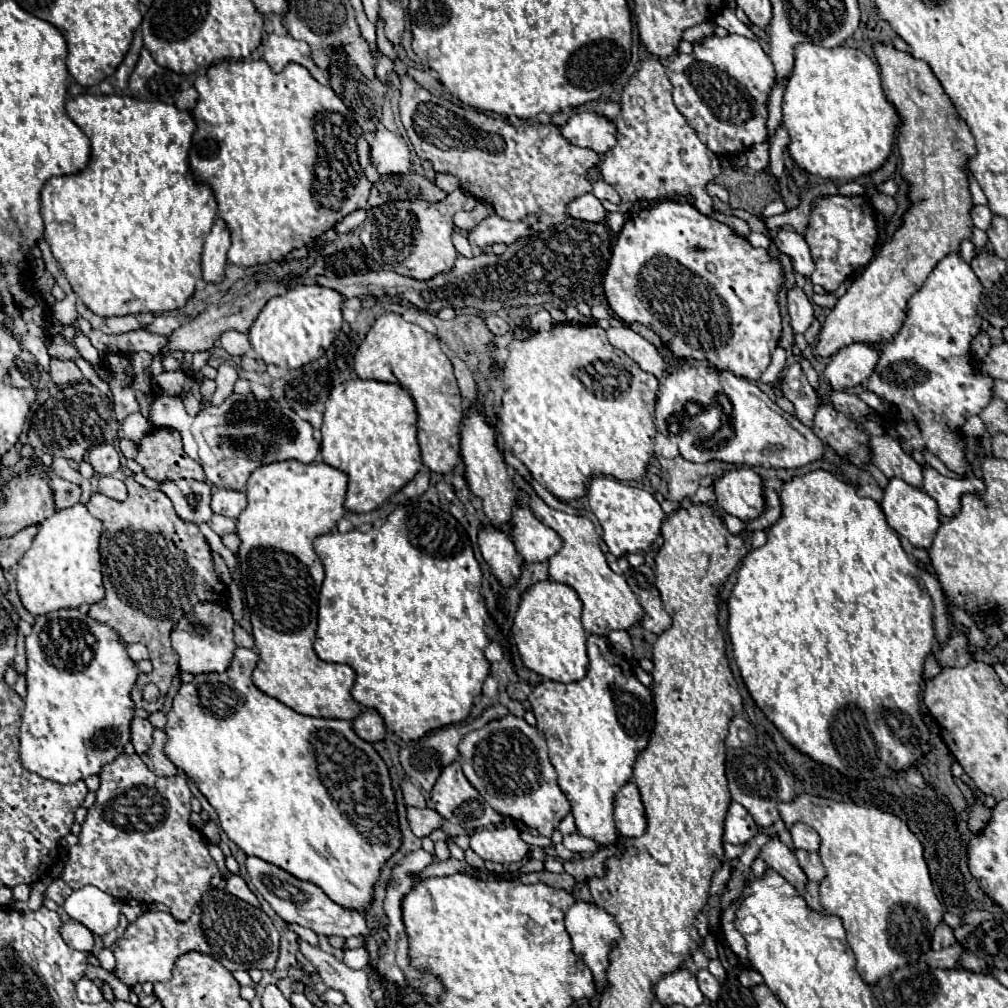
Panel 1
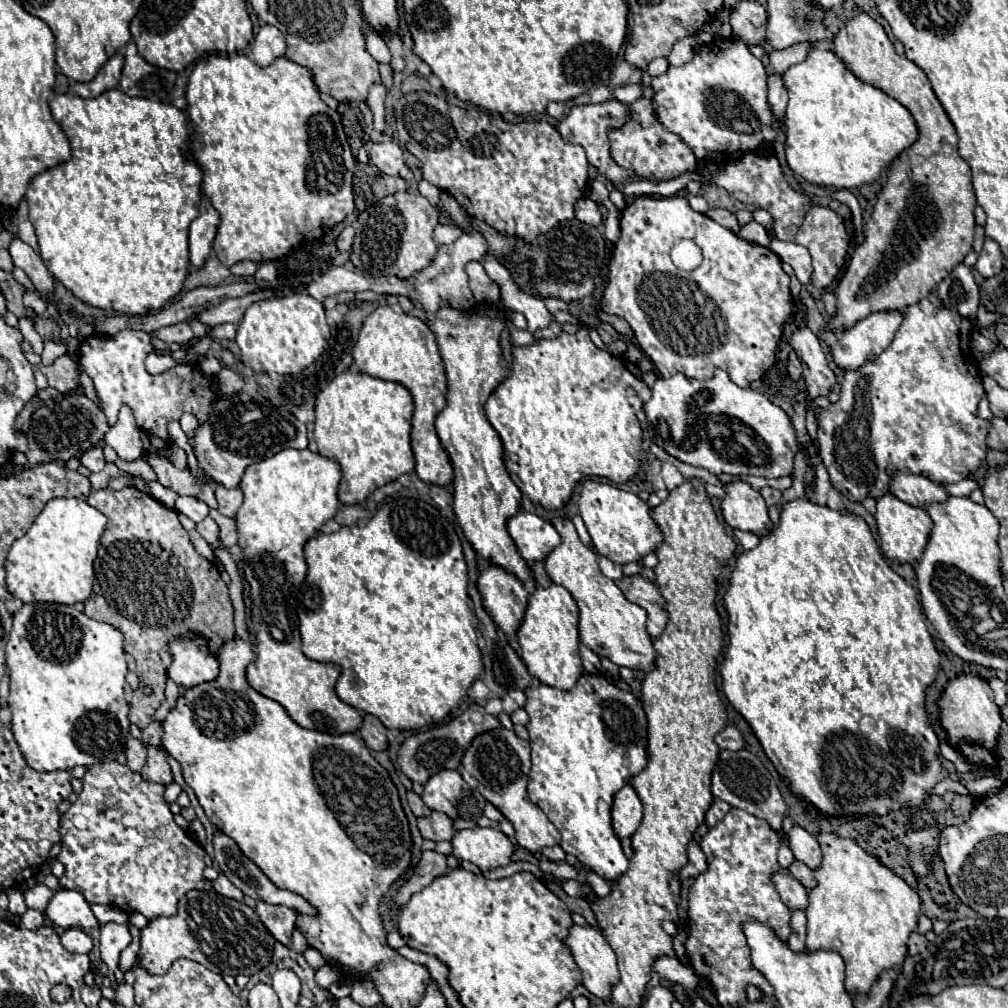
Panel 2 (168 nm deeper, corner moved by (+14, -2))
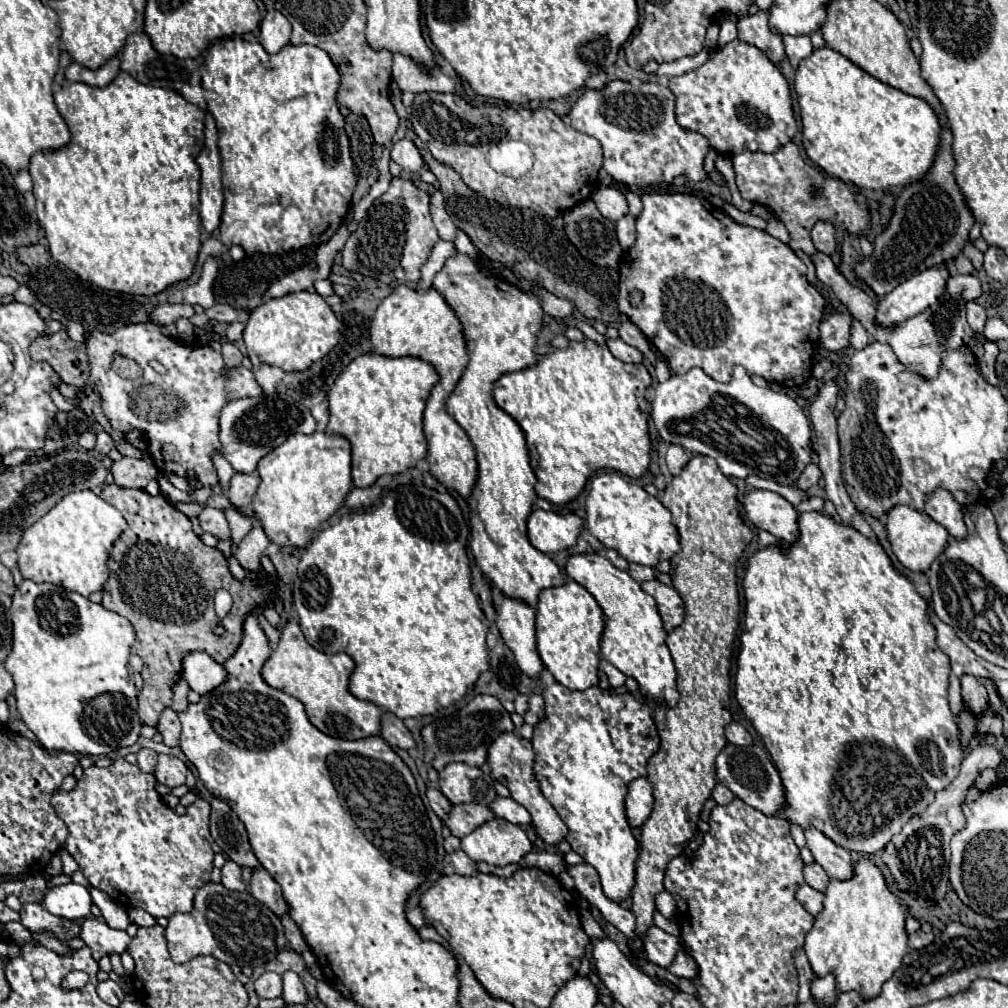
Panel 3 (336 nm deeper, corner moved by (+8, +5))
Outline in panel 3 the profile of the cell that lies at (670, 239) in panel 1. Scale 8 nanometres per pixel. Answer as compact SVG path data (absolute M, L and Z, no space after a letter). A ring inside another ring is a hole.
M655 192L655 194L643 194L641 202L643 202L643 210L635 220L637 240L625 252L625 256L621 258L621 264L619 264L619 274L621 274L621 278L619 278L619 310L623 314L627 314L631 318L631 322L647 336L647 340L653 344L653 348L665 358L665 362L671 368L671 372L673 374L685 374L689 368L699 366L699 368L705 370L705 374L709 374L717 382L729 382L733 366L741 364L741 366L745 366L749 376L757 374L757 376L763 376L769 382L773 380L773 382L779 382L783 386L801 386L801 384L805 384L809 380L809 376L811 376L811 356L813 356L813 350L815 350L817 340L819 340L819 322L821 322L821 312L823 312L825 300L807 282L807 278L805 278L807 268L795 256L795 252L787 244L783 244L781 240L769 236L763 230L737 224L731 216L727 216L721 208L717 210L703 196L657 194ZM633 290L641 292L641 300L639 300L637 306L631 306L631 302L629 302L629 292L633 292Z

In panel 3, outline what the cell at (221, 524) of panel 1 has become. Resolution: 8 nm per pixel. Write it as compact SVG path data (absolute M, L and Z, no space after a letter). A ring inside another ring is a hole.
M203 508L203 512L199 514L199 524L201 524L203 532L213 534L219 540L215 548L225 558L231 558L231 530L229 530L225 514L217 508Z

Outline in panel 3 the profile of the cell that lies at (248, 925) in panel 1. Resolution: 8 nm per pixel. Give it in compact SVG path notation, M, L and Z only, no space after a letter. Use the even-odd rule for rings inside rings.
M205 884L197 890L193 910L173 914L165 928L165 940L173 962L183 964L193 956L213 956L229 966L257 968L273 960L287 944L281 920L257 902L249 892L233 892L223 884Z

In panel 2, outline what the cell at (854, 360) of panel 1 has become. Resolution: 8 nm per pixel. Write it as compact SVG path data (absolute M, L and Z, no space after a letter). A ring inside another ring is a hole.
M899 309L877 311L877 313L871 313L869 317L865 317L861 321L857 321L851 329L847 329L845 333L839 335L839 341L833 347L833 359L835 359L837 367L841 367L841 369L859 369L863 363L877 357L893 341L895 331L899 329L901 323L903 323L903 311L899 311Z

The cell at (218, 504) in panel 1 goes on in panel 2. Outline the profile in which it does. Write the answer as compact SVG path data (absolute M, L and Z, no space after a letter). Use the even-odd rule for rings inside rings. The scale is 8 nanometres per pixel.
M217 485L217 487L215 487L215 495L217 495L217 503L219 503L217 511L219 511L221 515L235 517L235 515L237 515L237 509L239 509L241 503L243 503L243 493L241 493L241 489L239 489L239 487L227 489L227 487L223 487L223 485Z

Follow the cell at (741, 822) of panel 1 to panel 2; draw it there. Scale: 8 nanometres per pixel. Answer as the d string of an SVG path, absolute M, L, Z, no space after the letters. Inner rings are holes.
M713 799L711 807L707 809L707 815L705 815L705 823L707 823L709 827L717 825L717 821L721 821L721 819L725 817L725 813L729 813L729 809L731 809L731 807L729 807L725 801L721 801L721 799Z

